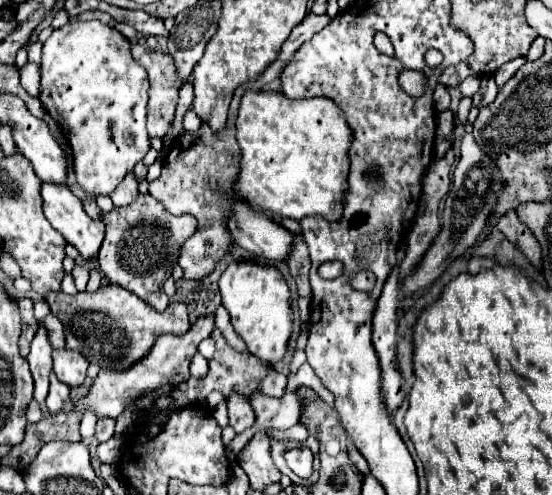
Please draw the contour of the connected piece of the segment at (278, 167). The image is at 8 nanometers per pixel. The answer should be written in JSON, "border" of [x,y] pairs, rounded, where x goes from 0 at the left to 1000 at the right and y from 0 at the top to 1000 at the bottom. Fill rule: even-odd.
{"border":[[[444,186],[429,234],[429,287],[440,307],[429,376],[458,420],[473,420],[476,428],[498,428],[513,440],[531,440],[538,448],[567,432],[578,432],[596,448],[618,444],[625,384],[632,380],[629,352],[639,267],[618,218],[603,202],[524,202],[502,186]]]}

